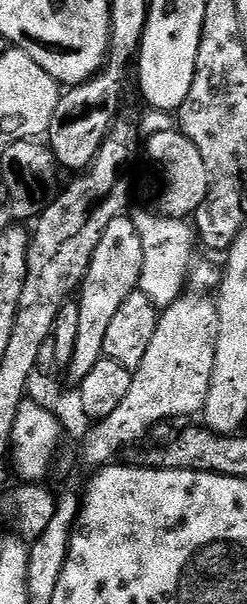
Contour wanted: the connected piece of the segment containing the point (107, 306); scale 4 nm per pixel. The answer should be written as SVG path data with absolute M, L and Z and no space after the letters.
M125 214L116 216L111 222L107 222L107 230L103 230L103 238L99 238L95 254L91 254L91 262L75 296L75 302L79 306L79 334L75 337L75 354L71 354L67 369L67 375L74 382L87 378L95 364L104 357L103 341L111 318L115 318L119 306L123 306L127 294L138 287L142 270L143 245L135 230L135 222Z

